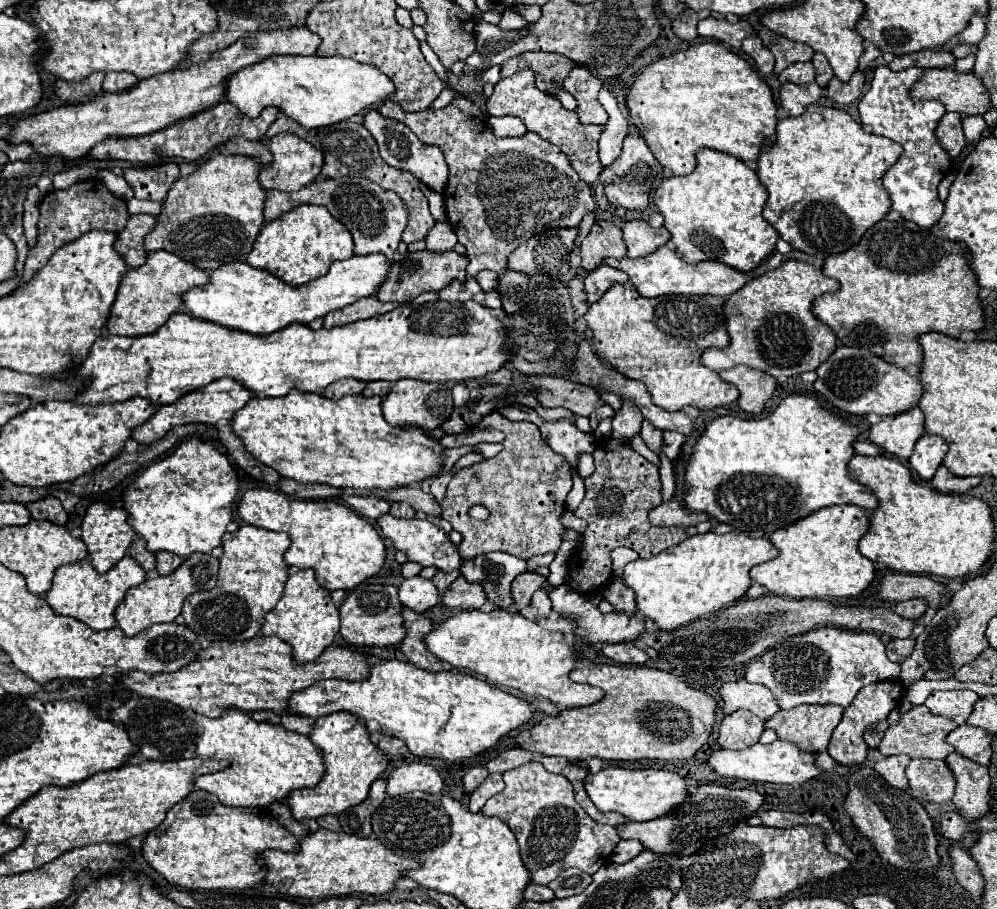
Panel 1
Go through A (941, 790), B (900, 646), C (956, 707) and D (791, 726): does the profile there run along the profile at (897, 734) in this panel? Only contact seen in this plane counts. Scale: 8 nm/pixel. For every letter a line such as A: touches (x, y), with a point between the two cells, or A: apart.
A: touches (928, 759)
B: apart
C: touches (940, 715)
D: apart

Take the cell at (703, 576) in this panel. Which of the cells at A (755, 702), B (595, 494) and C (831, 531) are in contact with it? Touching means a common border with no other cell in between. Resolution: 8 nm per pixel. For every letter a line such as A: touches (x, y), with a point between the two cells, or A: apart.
A: apart
B: touches (664, 550)
C: touches (767, 560)

